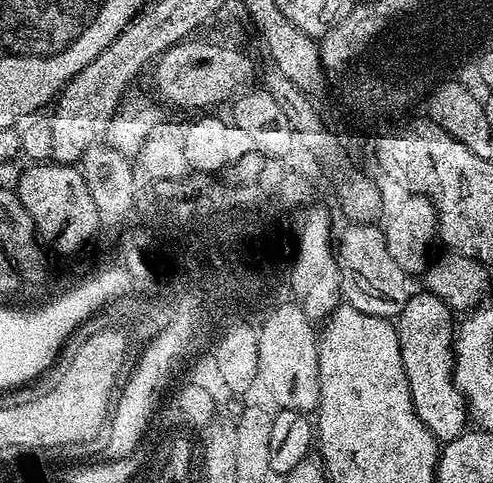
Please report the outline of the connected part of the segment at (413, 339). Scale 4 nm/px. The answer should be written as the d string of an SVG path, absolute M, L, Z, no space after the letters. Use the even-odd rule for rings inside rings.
M424 290L418 292L418 296L417 293L410 295L407 306L403 306L401 315L395 320L399 350L403 356L403 370L407 374L415 414L419 414L423 426L431 430L435 439L448 442L459 438L467 428L465 397L453 380L454 313L438 296Z

